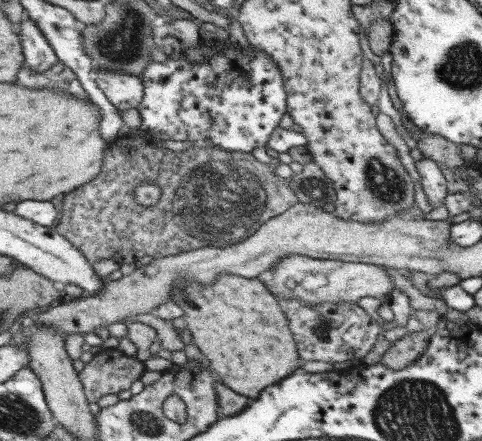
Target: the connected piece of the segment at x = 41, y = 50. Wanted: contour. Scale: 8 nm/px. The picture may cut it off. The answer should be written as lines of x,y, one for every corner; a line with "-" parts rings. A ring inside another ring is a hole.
27,18
23,26
23,40
27,44
27,62
35,72
47,72
60,63
55,48
51,47
51,42
33,18

